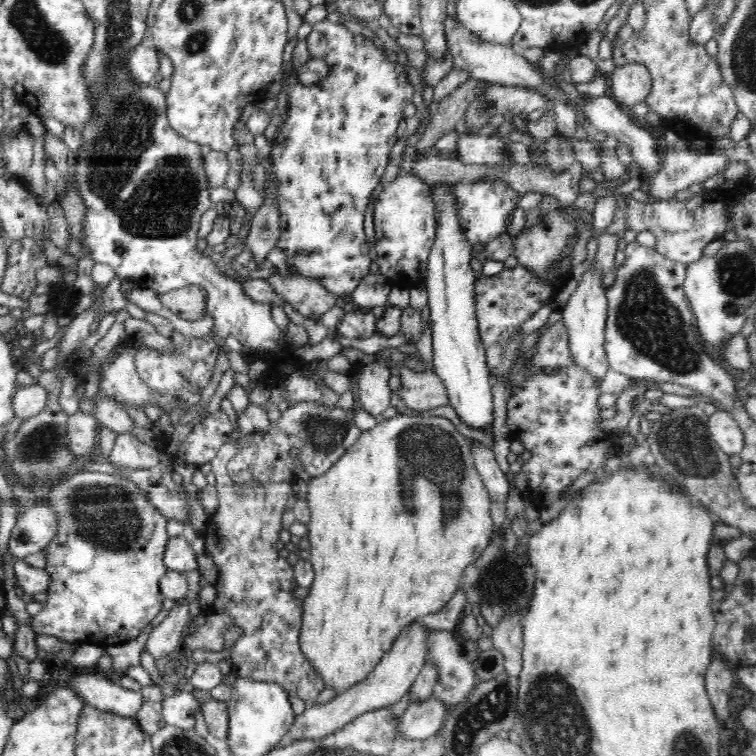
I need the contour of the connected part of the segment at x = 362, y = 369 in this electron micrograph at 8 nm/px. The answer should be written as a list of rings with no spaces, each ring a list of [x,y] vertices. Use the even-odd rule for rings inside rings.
[[[380,362],[353,366],[356,368],[353,373],[358,375],[358,394],[362,407],[379,421],[381,413],[391,406],[392,390],[388,387],[390,368]]]

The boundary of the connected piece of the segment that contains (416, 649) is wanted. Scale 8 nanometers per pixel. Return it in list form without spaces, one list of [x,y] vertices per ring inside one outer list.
[[[418,621],[410,623],[396,637],[379,663],[359,682],[340,691],[332,700],[321,704],[307,704],[305,710],[295,716],[287,732],[293,741],[319,740],[331,736],[332,732],[346,726],[357,716],[390,707],[409,691],[414,679],[425,666],[428,652],[427,636],[430,628]]]

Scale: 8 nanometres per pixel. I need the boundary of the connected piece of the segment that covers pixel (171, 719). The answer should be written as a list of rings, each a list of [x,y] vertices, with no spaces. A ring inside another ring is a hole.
[[[177,689],[172,696],[164,697],[161,706],[161,719],[166,725],[195,728],[195,716],[200,710],[200,704],[194,693]]]

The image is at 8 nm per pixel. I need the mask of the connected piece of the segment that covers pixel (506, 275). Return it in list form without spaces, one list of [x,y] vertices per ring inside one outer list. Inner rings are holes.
[[[521,265],[505,269],[494,276],[482,276],[476,279],[474,284],[476,322],[487,356],[487,367],[496,375],[496,378],[507,377],[509,384],[506,388],[509,388],[510,396],[513,395],[515,388],[531,375],[529,374],[531,357],[524,360],[518,358],[518,349],[522,342],[522,335],[519,332],[520,324],[533,316],[544,304],[551,304],[557,291],[557,283],[559,281],[554,282],[554,277],[549,280],[549,283],[538,283],[536,275]]]

